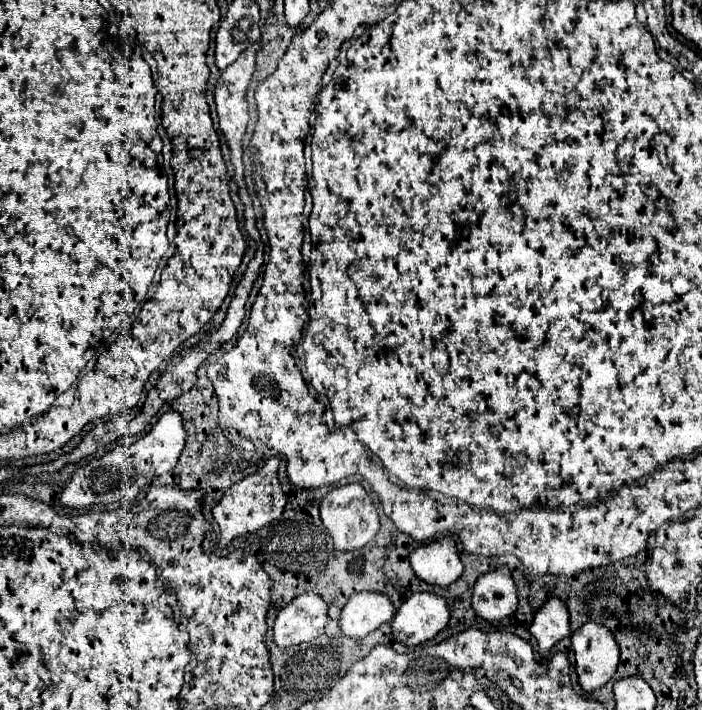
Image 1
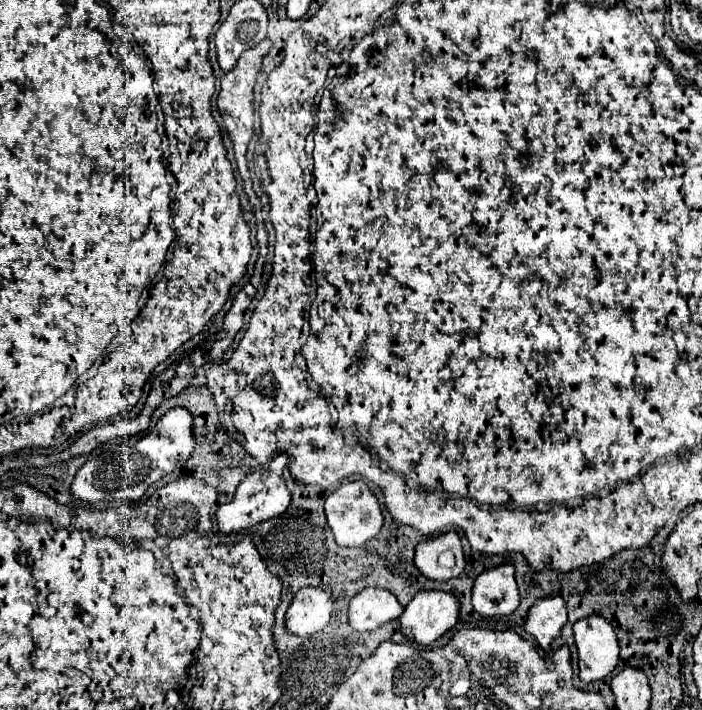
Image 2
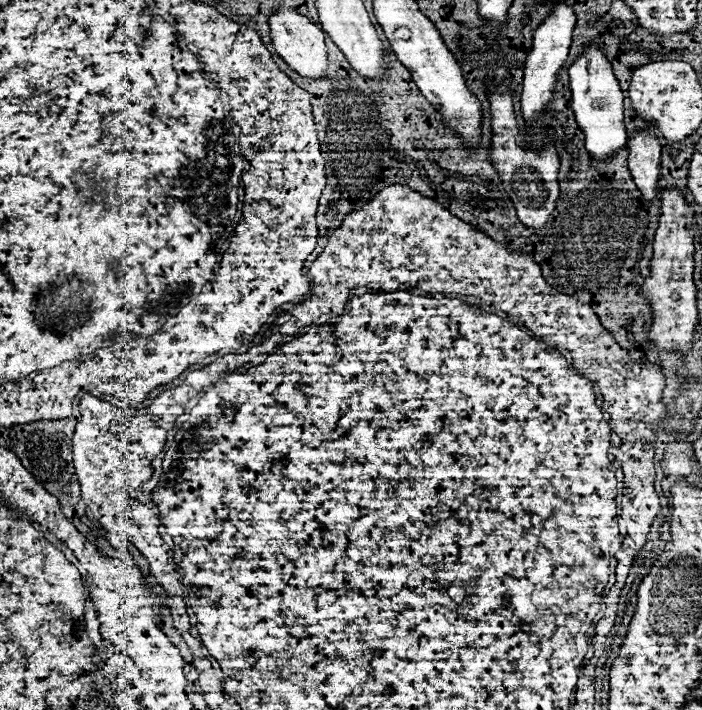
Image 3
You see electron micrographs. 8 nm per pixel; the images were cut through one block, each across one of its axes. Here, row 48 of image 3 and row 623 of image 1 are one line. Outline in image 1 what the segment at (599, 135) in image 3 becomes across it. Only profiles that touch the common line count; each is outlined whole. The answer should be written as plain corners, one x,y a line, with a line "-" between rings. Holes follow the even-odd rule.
586,622
572,634
572,650
576,654
578,682
586,692
604,686
620,662
620,650
612,632
598,622

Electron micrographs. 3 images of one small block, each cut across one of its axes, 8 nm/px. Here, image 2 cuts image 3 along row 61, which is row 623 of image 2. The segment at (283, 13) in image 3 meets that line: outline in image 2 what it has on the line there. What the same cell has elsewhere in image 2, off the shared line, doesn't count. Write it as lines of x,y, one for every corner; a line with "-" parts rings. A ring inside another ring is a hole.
302,588
286,610
286,632
310,638
320,632
332,614
332,594
324,588

